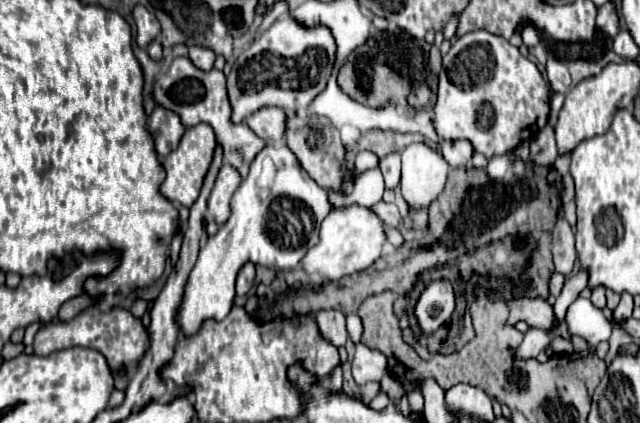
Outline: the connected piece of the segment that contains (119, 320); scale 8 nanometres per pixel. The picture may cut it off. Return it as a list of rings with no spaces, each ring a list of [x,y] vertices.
[[[114,306],[110,310],[102,308],[90,308],[80,312],[76,318],[62,322],[62,320],[52,320],[44,324],[34,338],[34,354],[36,356],[48,356],[52,352],[64,350],[64,348],[74,348],[74,346],[84,346],[84,348],[94,348],[104,354],[108,360],[108,366],[112,374],[118,374],[128,368],[136,368],[140,364],[140,358],[148,352],[148,328],[142,324],[142,318],[136,318],[128,308]]]

